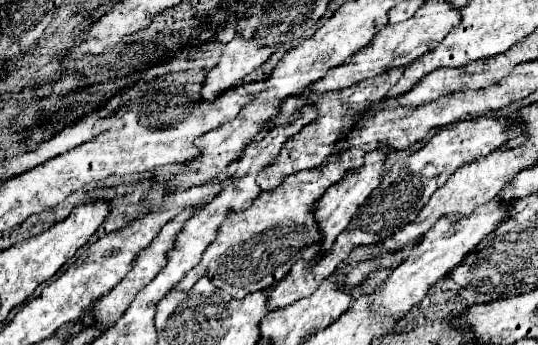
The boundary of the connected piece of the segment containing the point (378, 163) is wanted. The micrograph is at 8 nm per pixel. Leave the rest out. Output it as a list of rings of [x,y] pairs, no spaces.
[[[379,149],[379,151],[373,151],[373,153],[367,153],[365,155],[365,165],[363,169],[355,169],[355,171],[349,171],[345,175],[345,179],[341,183],[337,183],[335,187],[327,189],[327,193],[319,199],[317,203],[317,211],[315,211],[315,217],[317,217],[317,223],[319,223],[319,231],[323,233],[323,251],[327,251],[327,247],[333,245],[333,241],[337,239],[337,235],[349,225],[349,221],[353,219],[353,215],[357,213],[359,205],[363,205],[363,201],[369,197],[369,193],[375,189],[375,185],[379,185],[381,181],[381,173],[385,171],[385,157],[389,155],[389,151],[385,149]]]

